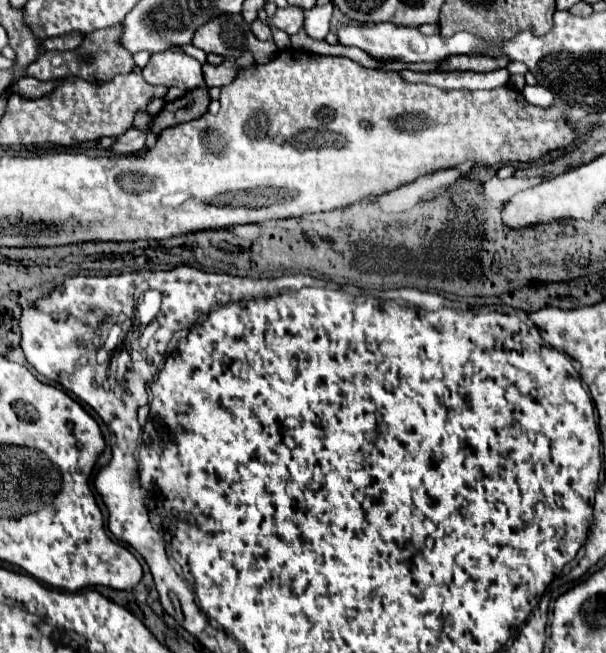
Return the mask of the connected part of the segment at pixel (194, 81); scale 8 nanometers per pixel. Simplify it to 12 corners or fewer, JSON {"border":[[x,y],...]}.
{"border":[[179,50],[151,54],[149,84],[205,86],[201,62]]}

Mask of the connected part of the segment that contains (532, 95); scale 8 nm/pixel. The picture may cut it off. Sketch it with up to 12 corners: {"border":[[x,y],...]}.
{"border":[[525,86],[529,104],[547,108],[555,102],[553,92],[543,86]]}

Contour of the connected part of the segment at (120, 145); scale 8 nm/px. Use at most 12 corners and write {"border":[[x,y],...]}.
{"border":[[129,128],[113,144],[119,154],[135,154],[145,148],[147,134]]}

